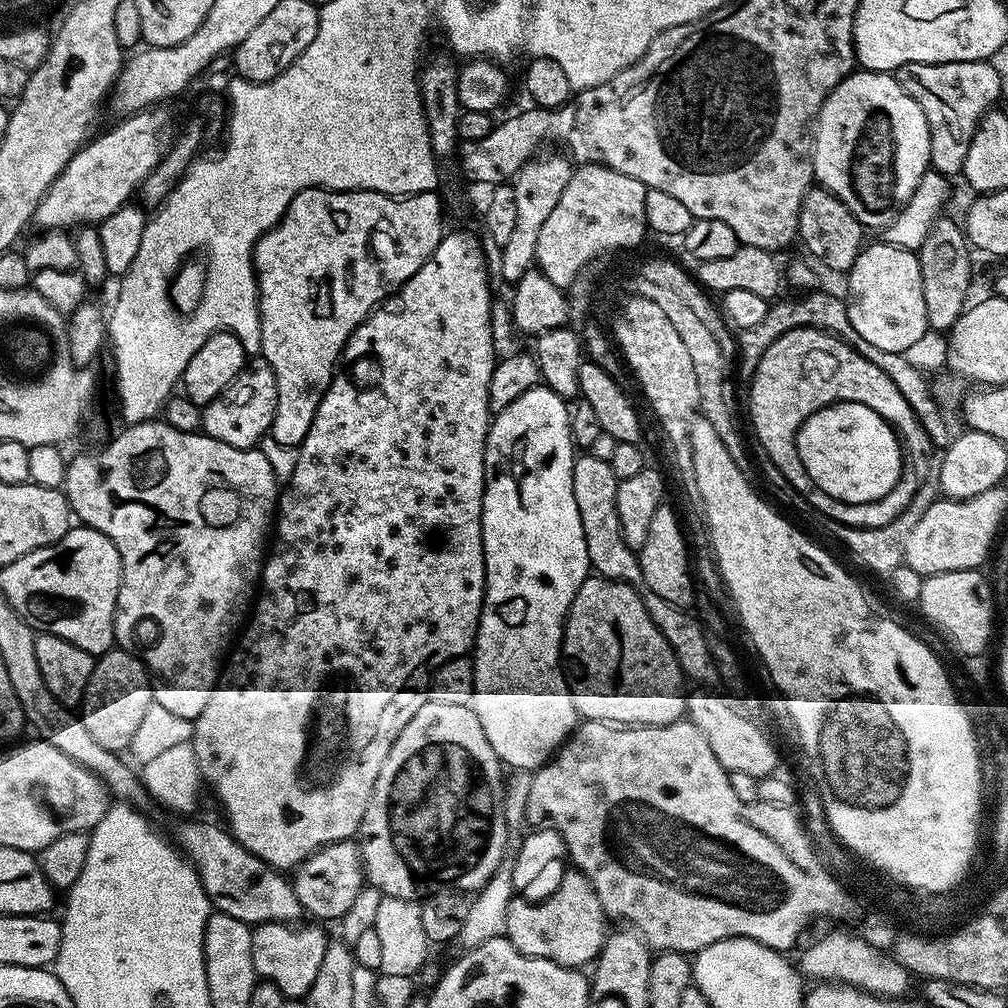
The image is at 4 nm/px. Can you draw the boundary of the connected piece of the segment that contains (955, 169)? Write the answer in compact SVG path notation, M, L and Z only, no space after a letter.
M987 60L974 62L942 62L941 64L907 64L897 68L894 75L908 91L910 98L922 106L930 126L931 171L949 178L959 177L964 170L966 154L980 120L997 107L996 99L1004 88L1004 80Z

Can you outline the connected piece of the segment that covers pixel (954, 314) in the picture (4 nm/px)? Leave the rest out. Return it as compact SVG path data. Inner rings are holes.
M941 218L934 222L930 234L926 234L926 242L922 242L918 255L922 266L922 295L926 298L929 329L933 333L947 333L958 322L958 318L969 303L973 249L968 243L963 227L957 221L955 224L952 220Z

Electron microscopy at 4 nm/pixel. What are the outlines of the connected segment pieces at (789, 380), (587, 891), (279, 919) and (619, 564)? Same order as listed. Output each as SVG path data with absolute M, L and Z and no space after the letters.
M818 328L790 330L772 343L766 354L758 358L750 387L748 412L752 415L752 428L756 431L754 440L765 447L767 463L773 464L820 513L836 520L835 523L839 525L846 524L851 528L881 528L899 520L913 507L920 477L911 468L901 473L890 494L870 503L843 503L830 498L817 487L814 478L806 474L806 466L802 466L798 458L796 432L806 422L806 418L810 418L810 414L831 404L858 402L862 406L870 406L870 410L874 410L885 420L894 422L906 445L907 455L911 457L911 467L913 464L920 472L928 472L931 468L933 471L934 445L930 434L926 434L926 426L922 426L910 402L902 398L902 390L898 390L898 386L890 382L888 375L878 370L874 362L857 352L851 344L830 332L821 332Z
M579 870L565 871L562 882L554 894L545 900L521 900L514 898L510 902L510 910L506 910L506 935L518 951L527 956L549 960L555 964L561 964L563 968L579 969L580 964L591 965L599 957L604 949L606 931L604 932L606 917L604 907L594 890L594 886L588 881L584 873Z
M188 818L180 828L180 833L174 836L175 843L184 853L187 863L195 868L200 885L208 899L212 901L215 911L230 914L230 918L238 918L246 925L258 924L290 924L299 921L305 915L303 906L298 902L298 894L294 894L292 881L283 871L271 868L266 862L254 854L250 854L237 842L232 833L216 824L203 824L200 820Z
M582 454L573 461L574 498L586 536L588 563L591 569L608 580L622 581L633 586L643 583L640 559L625 542L621 522L617 518L617 486L619 480L608 461L591 454Z

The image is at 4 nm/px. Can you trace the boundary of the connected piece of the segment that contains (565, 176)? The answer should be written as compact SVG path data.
M537 155L529 160L526 166L516 175L514 187L518 198L518 223L514 226L514 235L499 249L500 272L509 282L522 278L526 269L533 267L538 246L538 233L546 218L550 218L554 206L558 206L558 198L562 198L562 190L566 190L566 182L570 182L574 164L567 155L544 156Z

